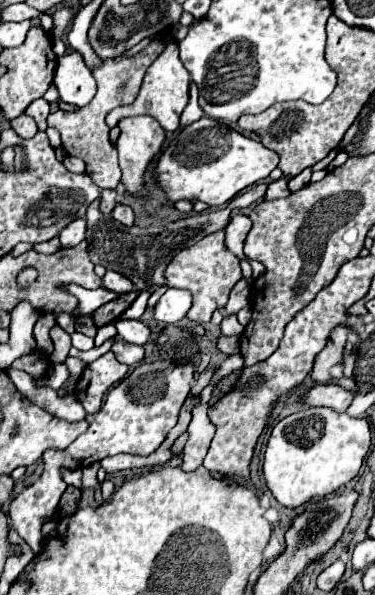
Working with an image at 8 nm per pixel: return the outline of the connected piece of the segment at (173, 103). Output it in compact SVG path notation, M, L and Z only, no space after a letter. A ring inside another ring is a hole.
M169 39L169 43L165 43L165 51L147 69L137 99L127 107L113 109L107 115L107 125L113 129L117 125L117 121L121 117L127 117L127 115L153 115L165 131L177 131L179 117L181 117L181 113L189 101L189 83L191 83L189 71L183 67L183 63L179 59L179 45L173 43L173 39Z

